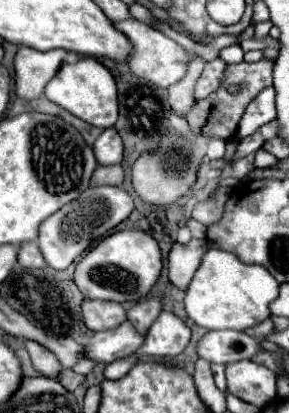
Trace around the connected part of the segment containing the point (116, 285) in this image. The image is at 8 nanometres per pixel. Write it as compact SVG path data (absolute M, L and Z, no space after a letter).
M116 231L98 241L78 263L74 283L88 299L140 301L150 293L162 271L162 255L156 239L144 231Z

